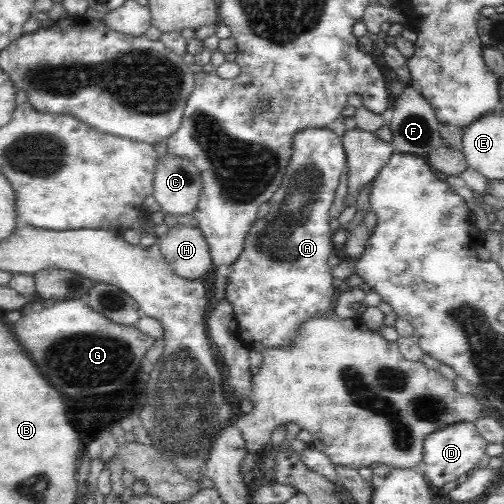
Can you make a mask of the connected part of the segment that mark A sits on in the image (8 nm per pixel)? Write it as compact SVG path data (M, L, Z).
M305 128L296 132L295 136L292 136L292 150L290 152L290 160L288 160L288 166L286 166L286 172L282 178L280 188L273 194L269 203L269 213L263 219L258 219L249 230L244 250L238 257L238 260L227 269L228 279L227 286L225 288L225 298L230 301L234 308L234 315L238 321L238 328L235 332L237 338L246 343L249 346L252 342L260 342L264 348L279 348L285 345L291 344L292 340L296 339L297 329L306 321L318 316L325 316L331 311L335 297L339 290L332 285L332 275L330 274L330 267L328 267L328 256L334 252L334 244L332 242L333 231L329 227L330 215L329 210L334 200L334 194L336 194L336 188L344 170L346 170L346 153L342 146L342 139L336 135L334 131L328 128Z

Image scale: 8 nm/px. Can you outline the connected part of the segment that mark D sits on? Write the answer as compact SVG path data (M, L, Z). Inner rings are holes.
M469 420L458 421L448 424L445 428L437 429L424 440L424 454L422 454L422 464L424 465L424 478L427 480L432 490L437 490L456 478L463 478L469 470L476 469L478 461L489 445L478 433L475 423Z

